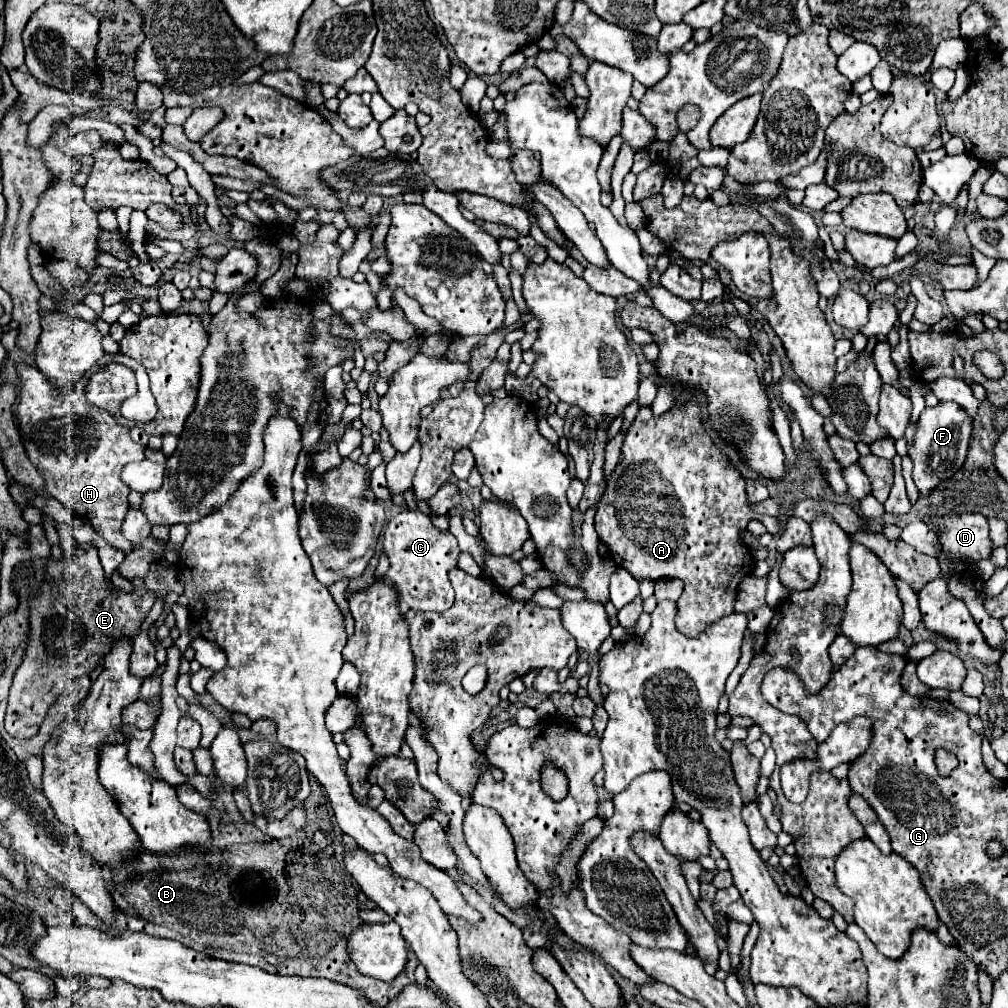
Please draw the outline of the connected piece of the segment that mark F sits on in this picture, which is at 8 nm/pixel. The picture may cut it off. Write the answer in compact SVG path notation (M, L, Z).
M939 402L935 408L925 408L919 416L919 428L915 442L909 446L909 456L913 460L913 480L923 496L927 496L941 480L951 478L965 462L967 444L973 430L973 418L957 402Z

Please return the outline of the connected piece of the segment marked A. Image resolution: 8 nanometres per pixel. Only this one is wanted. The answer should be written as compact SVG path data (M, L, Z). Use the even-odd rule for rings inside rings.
M697 392L691 394L691 397L685 404L665 412L663 416L655 418L653 412L651 412L651 406L643 406L639 408L633 424L629 426L627 430L627 436L625 436L625 442L623 442L623 448L621 448L621 458L619 458L619 464L615 466L615 470L611 472L609 480L607 480L607 488L597 504L597 514L595 514L595 530L599 534L599 540L605 542L609 546L609 552L615 560L615 564L621 564L625 570L629 570L633 574L633 578L641 580L641 578L651 578L651 580L661 580L661 578L679 578L683 580L685 584L685 592L683 596L677 600L677 630L689 638L695 638L699 636L711 622L719 620L721 616L725 614L731 614L733 612L733 602L735 602L735 594L737 594L737 586L739 582L743 580L743 576L751 574L753 568L755 568L755 562L753 562L753 556L749 552L749 548L743 544L741 540L741 532L745 530L747 522L751 518L757 518L761 520L765 526L767 526L767 532L769 534L775 534L779 530L779 522L775 518L765 518L765 516L759 516L755 512L749 510L747 506L747 490L745 490L745 480L743 476L739 474L739 470L731 464L731 460L713 444L711 436L705 432L705 426L703 426L703 418L701 418L701 402L697 398L699 394Z

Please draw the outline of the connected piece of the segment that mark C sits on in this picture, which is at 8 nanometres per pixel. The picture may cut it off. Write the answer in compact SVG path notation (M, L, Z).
M403 512L401 516L393 516L391 522L385 526L385 534L383 534L383 552L387 554L391 566L387 570L387 582L395 588L397 598L403 606L413 608L413 610L437 610L443 612L447 608L453 606L453 586L447 578L449 568L457 566L457 556L459 556L459 546L457 546L457 538L451 532L443 532L433 528L429 516L421 514L421 512Z

